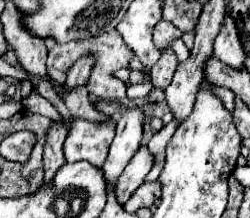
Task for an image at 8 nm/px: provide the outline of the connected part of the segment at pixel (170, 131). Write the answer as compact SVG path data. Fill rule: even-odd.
M173 119L170 123L166 124L161 130L156 132L148 143L149 150L155 155L155 164L150 173L146 176L145 181L150 179L158 179L165 163L165 152L168 141L172 138L175 130L179 126L179 121Z

